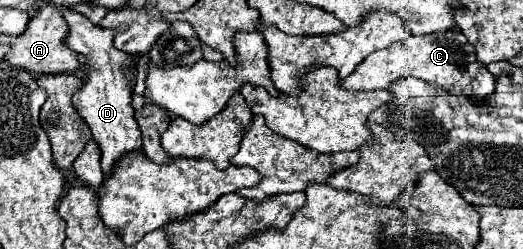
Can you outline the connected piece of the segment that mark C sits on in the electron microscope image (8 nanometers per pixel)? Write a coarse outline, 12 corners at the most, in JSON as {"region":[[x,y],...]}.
{"region":[[459,28],[409,34],[371,52],[339,84],[385,90],[415,76],[488,96],[494,76]]}

